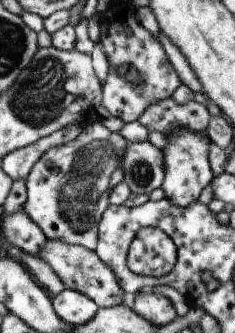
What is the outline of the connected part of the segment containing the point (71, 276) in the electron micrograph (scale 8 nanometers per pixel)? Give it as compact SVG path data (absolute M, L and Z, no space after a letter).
M46 241L40 249L38 257L52 267L66 288L70 288L93 299L99 308L111 308L124 304L127 294L120 287L114 271L110 269L97 255L96 251L84 248L78 244L62 243L62 241Z

